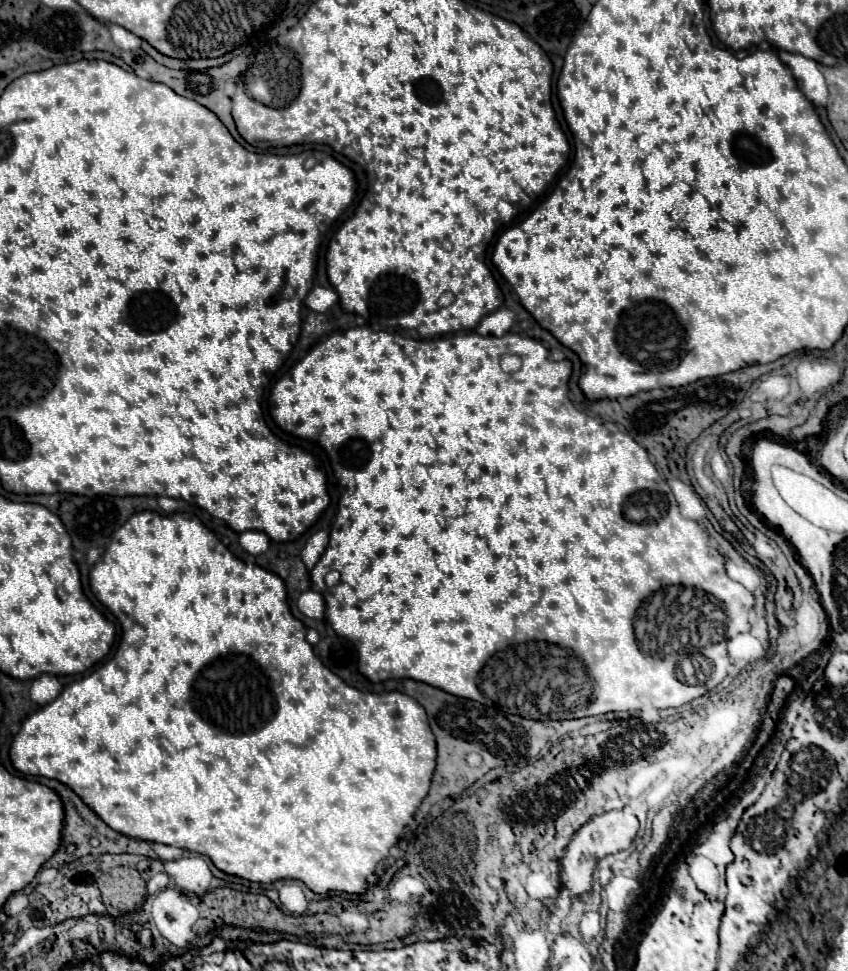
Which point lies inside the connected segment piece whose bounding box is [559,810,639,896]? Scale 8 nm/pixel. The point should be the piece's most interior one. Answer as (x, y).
(610, 832)

